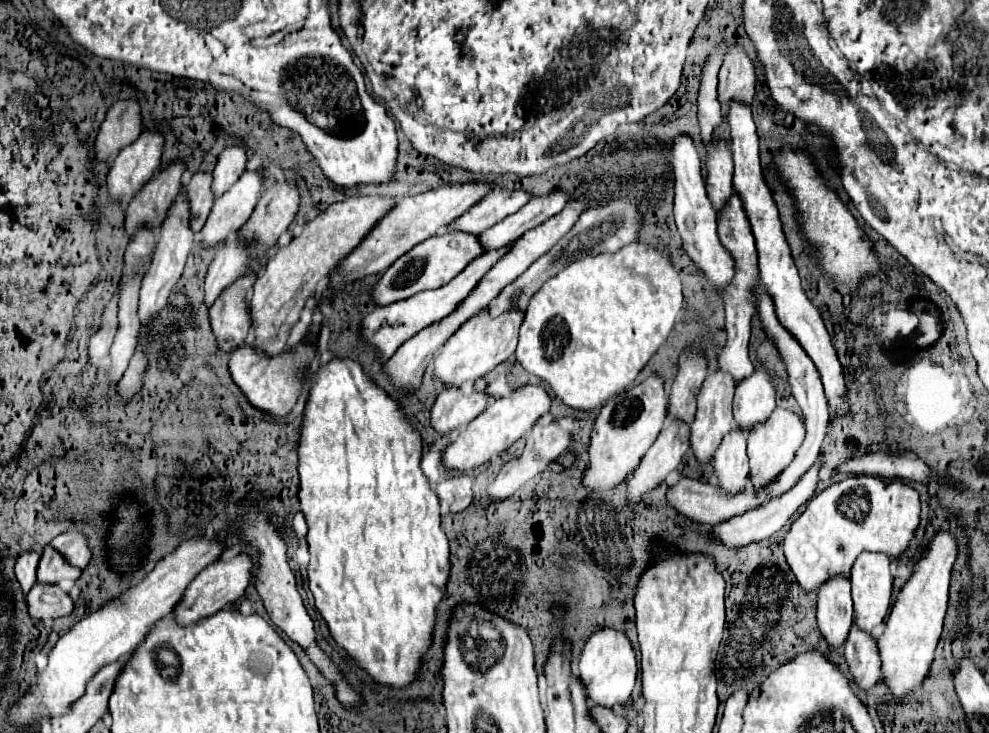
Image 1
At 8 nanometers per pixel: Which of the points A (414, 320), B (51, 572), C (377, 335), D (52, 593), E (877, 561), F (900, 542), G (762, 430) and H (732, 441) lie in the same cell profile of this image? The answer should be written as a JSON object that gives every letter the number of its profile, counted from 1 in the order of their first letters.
{"A":1,"B":2,"C":1,"D":3,"E":4,"F":5,"G":6,"H":7}

